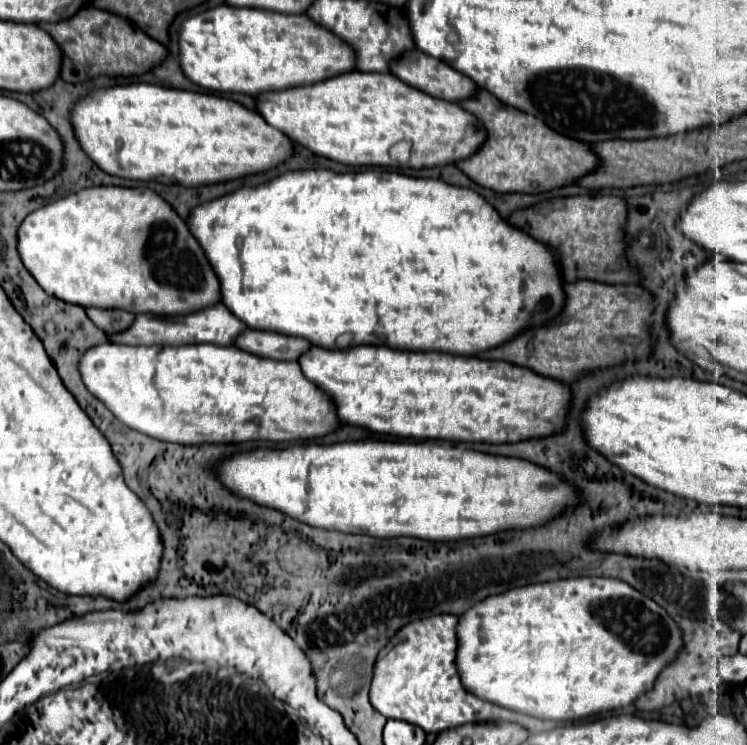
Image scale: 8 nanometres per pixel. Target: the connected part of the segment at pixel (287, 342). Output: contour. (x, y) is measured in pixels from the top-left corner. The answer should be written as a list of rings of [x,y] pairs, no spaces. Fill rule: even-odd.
[[[246,328],[244,332],[240,332],[240,336],[236,336],[234,346],[264,358],[298,360],[310,348],[310,342],[304,342],[304,338]]]

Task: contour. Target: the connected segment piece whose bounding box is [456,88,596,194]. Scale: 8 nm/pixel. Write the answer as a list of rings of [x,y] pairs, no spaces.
[[[482,88],[458,104],[482,122],[486,140],[470,158],[458,160],[456,168],[484,188],[494,192],[540,194],[564,184],[572,184],[572,180],[592,172],[596,166],[596,156],[590,152],[590,144],[566,138],[550,130],[542,120],[538,120],[536,136],[536,120],[530,114],[502,104],[496,96]]]

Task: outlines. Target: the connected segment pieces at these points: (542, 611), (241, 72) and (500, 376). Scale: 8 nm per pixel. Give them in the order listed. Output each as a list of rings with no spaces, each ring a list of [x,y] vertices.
[[[566,578],[566,580],[554,580],[554,582],[542,582],[542,584],[532,584],[532,586],[524,586],[524,588],[514,588],[514,590],[490,596],[490,598],[478,602],[476,606],[472,606],[472,610],[468,610],[464,616],[460,616],[460,622],[458,622],[456,666],[460,670],[460,678],[466,686],[466,690],[472,690],[472,694],[476,694],[478,698],[482,698],[486,702],[496,702],[508,710],[516,710],[516,712],[522,712],[522,714],[528,714],[534,718],[542,718],[542,720],[578,720],[578,718],[586,718],[586,716],[594,716],[600,712],[608,712],[608,710],[616,710],[616,708],[634,704],[640,694],[646,694],[648,690],[652,690],[660,672],[668,666],[668,662],[672,662],[678,656],[680,650],[682,650],[680,626],[668,616],[668,612],[662,606],[652,602],[652,598],[640,594],[626,582],[612,580],[612,578],[570,578],[570,580]]]
[[[222,4],[204,10],[200,14],[188,16],[180,24],[178,46],[180,46],[180,68],[184,76],[206,90],[216,92],[242,92],[254,96],[264,90],[284,90],[292,86],[304,86],[354,70],[352,48],[346,46],[340,38],[334,38],[332,32],[314,26],[314,22],[308,20],[306,14],[280,14],[272,10],[232,8]]]
[[[312,346],[304,358],[300,358],[300,368],[302,374],[312,380],[334,404],[338,420],[344,424],[360,426],[378,434],[392,434],[400,438],[418,438],[418,440],[452,440],[452,442],[490,442],[490,444],[502,444],[502,442],[518,442],[518,440],[528,440],[528,438],[540,438],[554,434],[564,428],[566,424],[566,408],[570,402],[570,390],[566,384],[556,382],[552,378],[544,378],[528,368],[514,366],[510,362],[502,360],[480,360],[476,356],[454,356],[454,354],[444,354],[444,352],[404,352],[404,350],[394,350],[394,348],[384,348],[384,346],[350,346],[346,350],[326,350],[320,346]]]

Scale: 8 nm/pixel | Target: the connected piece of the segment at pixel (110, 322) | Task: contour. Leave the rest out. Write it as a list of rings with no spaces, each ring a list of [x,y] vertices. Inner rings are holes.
[[[86,308],[88,318],[104,332],[122,332],[132,324],[134,314],[126,310],[100,310],[100,308]]]

